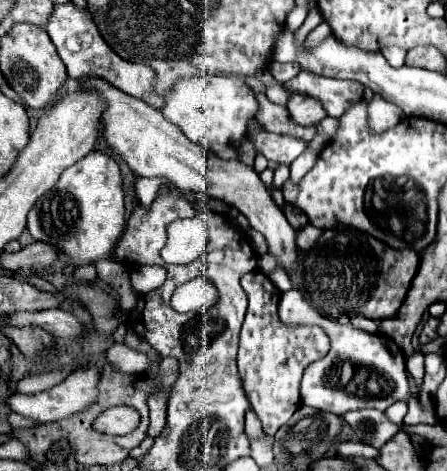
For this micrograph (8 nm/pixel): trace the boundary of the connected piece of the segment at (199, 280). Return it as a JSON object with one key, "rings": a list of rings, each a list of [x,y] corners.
{"rings":[[[197,276],[191,282],[181,284],[171,298],[171,306],[177,312],[207,310],[213,308],[215,302],[217,302],[217,290],[205,276]]]}

